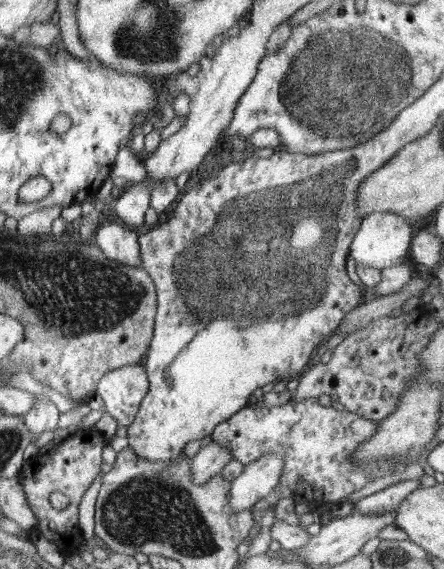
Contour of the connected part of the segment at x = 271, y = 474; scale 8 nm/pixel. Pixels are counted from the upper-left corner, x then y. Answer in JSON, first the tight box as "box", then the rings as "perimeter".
{"box":[228,453,283,513],"perimeter":[[[268,453],[246,465],[242,473],[237,478],[231,480],[230,499],[228,499],[230,511],[239,513],[240,511],[252,509],[257,502],[266,498],[279,483],[283,465],[283,456],[278,453]]]}

